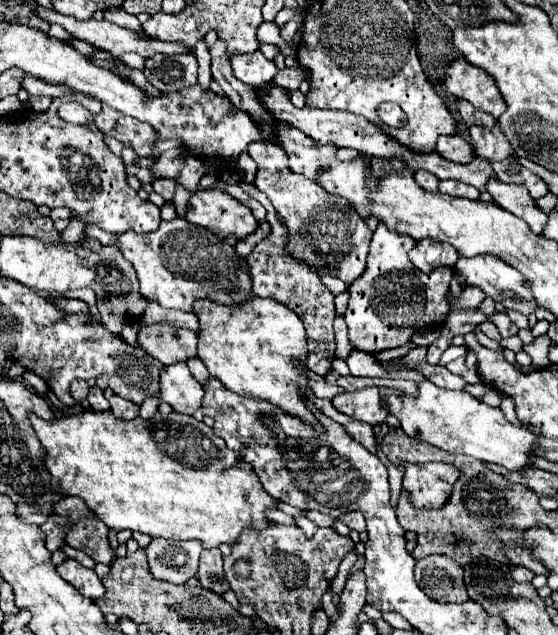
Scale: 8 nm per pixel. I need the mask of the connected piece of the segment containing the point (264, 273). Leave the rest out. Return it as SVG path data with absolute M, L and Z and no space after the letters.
M268 204L264 208L266 208L266 222L270 224L270 234L262 242L258 242L256 248L246 258L250 264L252 282L254 282L254 296L278 300L286 308L294 310L298 314L298 318L304 322L304 326L308 330L308 338L318 340L320 328L322 326L326 328L328 326L326 320L332 322L332 318L336 314L334 312L334 294L320 282L318 274L312 272L312 268L308 268L308 264L296 262L294 258L284 254L288 232L284 230L284 224L276 218L274 206Z

